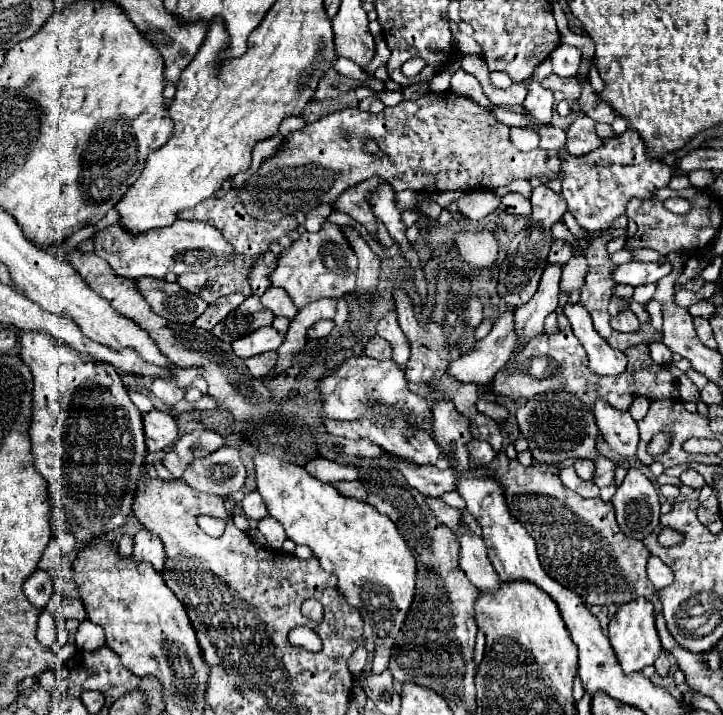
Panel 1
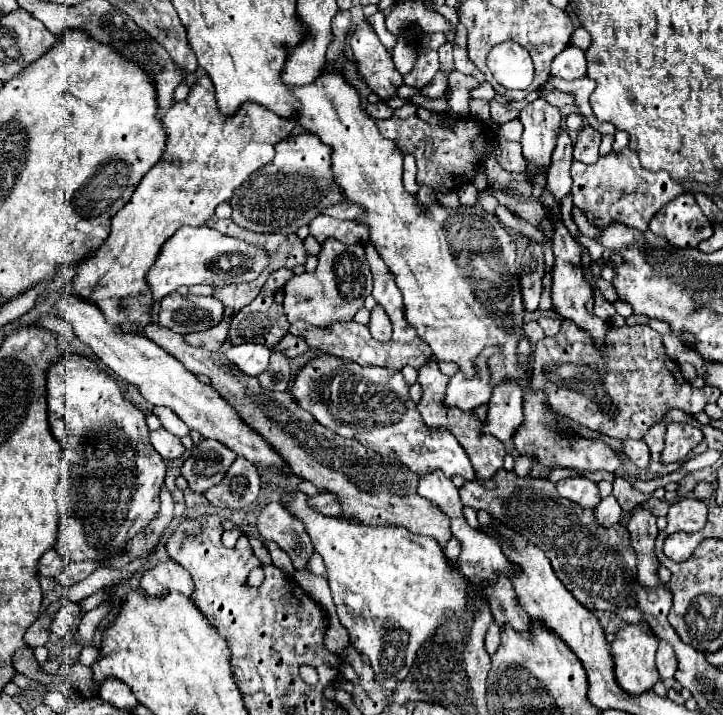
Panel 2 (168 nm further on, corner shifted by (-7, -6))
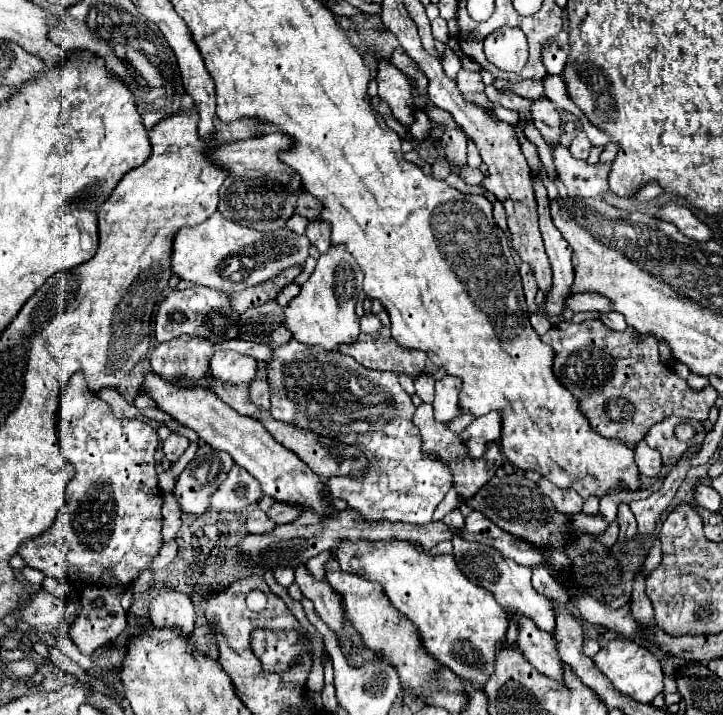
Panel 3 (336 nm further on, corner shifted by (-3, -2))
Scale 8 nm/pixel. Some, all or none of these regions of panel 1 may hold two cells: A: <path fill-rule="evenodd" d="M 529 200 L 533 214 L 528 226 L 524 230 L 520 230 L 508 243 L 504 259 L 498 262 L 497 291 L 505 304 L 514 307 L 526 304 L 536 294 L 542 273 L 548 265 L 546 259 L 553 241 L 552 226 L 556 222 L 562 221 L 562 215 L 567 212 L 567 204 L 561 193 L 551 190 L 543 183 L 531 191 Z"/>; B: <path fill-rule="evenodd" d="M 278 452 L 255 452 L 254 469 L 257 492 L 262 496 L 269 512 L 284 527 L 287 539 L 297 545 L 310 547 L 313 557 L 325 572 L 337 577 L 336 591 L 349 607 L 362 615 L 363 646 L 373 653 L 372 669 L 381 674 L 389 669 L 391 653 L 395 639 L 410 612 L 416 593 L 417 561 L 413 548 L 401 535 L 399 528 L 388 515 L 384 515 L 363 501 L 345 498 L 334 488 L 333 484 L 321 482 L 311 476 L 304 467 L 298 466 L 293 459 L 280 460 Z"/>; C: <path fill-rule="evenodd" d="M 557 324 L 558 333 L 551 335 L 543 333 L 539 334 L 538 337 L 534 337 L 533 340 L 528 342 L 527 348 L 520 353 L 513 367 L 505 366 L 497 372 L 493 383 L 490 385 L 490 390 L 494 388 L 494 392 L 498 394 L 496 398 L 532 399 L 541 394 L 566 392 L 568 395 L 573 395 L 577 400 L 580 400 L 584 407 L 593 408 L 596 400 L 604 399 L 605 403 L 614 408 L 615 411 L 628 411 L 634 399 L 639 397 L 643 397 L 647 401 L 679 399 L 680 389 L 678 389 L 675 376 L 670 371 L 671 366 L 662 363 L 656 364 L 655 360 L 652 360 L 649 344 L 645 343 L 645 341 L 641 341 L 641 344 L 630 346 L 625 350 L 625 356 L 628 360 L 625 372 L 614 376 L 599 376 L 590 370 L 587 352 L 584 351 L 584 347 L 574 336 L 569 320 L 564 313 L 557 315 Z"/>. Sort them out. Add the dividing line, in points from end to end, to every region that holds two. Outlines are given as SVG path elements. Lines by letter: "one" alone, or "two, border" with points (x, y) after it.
A: one
B: one
C: one

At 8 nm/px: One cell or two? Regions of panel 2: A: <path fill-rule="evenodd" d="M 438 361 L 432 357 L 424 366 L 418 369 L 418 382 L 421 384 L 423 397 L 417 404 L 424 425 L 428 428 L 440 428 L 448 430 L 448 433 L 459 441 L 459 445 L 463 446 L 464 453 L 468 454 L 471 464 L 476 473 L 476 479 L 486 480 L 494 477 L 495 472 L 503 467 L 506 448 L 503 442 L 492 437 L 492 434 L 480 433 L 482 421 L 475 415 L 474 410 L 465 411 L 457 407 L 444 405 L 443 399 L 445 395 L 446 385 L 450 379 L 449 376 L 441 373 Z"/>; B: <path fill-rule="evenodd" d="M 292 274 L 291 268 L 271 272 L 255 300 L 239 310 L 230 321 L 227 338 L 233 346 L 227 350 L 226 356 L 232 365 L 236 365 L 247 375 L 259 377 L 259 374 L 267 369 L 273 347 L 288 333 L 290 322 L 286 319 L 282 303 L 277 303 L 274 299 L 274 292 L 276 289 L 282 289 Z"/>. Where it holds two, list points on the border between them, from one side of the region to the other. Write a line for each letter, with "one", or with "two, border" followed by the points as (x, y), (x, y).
A: one
B: two, border (233, 346), (243, 342), (253, 342), (269, 345), (272, 348)

